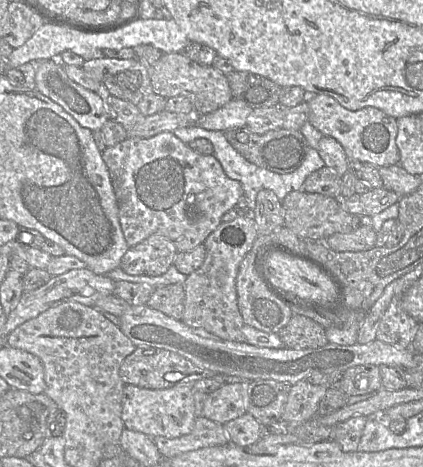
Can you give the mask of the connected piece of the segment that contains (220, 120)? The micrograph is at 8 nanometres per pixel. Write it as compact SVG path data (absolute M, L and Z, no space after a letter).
M232 99L212 113L198 115L195 125L215 131L242 128L246 126L247 119L253 110L245 102Z

